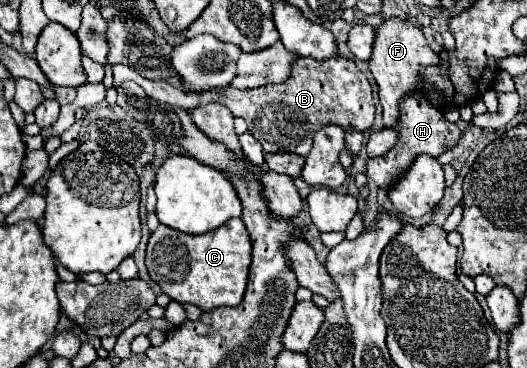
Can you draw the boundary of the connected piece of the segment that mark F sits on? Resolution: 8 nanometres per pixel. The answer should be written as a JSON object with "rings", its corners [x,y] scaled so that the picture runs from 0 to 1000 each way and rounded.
{"rings":[[[736,52],[717,73],[698,182],[721,236],[729,345],[748,345],[759,329],[759,274],[778,253],[805,253],[824,291],[839,285],[839,253],[801,204],[805,182],[827,182],[827,177],[835,177],[835,155],[816,133],[805,90],[789,68],[763,52]]]}

